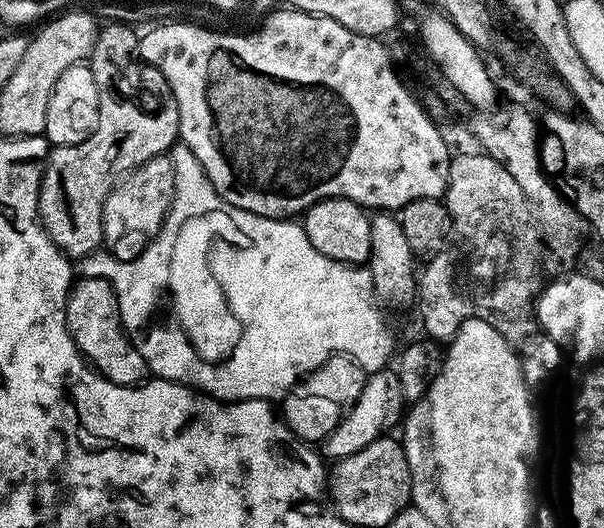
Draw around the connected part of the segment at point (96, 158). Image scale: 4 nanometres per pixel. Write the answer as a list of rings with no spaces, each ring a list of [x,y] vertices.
[[[110,22],[99,31],[98,41],[88,61],[99,86],[99,126],[86,141],[78,145],[51,147],[46,157],[42,185],[38,191],[38,219],[42,221],[46,235],[52,238],[54,247],[70,258],[91,256],[103,247],[101,215],[104,214],[105,199],[110,191],[134,169],[150,159],[169,153],[179,139],[178,107],[170,95],[170,83],[159,68],[140,63],[140,36],[133,30],[129,23]]]

